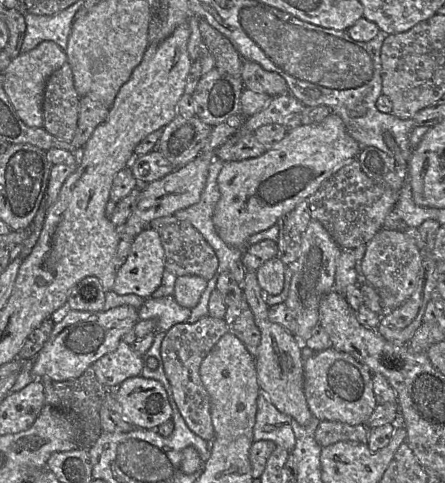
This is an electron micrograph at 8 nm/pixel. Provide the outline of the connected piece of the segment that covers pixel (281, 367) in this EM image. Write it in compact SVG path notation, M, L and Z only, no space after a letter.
M246 271L242 285L244 298L253 314L254 322L261 333L258 353L255 357L255 368L258 384L270 398L271 403L283 414L292 417L300 425L306 425L312 418L304 394L304 377L302 364L302 346L298 339L292 336L282 326L272 323L268 318L265 294L261 289L255 271Z

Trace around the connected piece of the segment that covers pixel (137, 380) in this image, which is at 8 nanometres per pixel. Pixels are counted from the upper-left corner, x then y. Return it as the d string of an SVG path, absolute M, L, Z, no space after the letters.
M142 376L130 377L120 384L115 399L123 418L135 428L156 430L172 418L167 393L157 380Z

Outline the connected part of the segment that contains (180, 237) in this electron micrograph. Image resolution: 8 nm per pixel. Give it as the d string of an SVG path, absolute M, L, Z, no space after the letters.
M171 215L154 219L149 227L157 231L160 236L164 249L165 269L176 277L193 275L200 276L206 281L214 277L219 264L217 255L190 222L181 221Z

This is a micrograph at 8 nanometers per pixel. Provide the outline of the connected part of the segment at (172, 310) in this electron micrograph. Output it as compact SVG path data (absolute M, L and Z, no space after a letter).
M173 295L146 298L138 309L140 320L152 319L156 323L155 333L166 333L172 326L187 321L191 310L180 306Z

